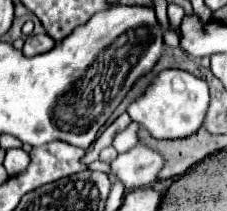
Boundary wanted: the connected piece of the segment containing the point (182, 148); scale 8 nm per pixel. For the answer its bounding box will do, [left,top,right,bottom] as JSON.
[137,127,209,179]

